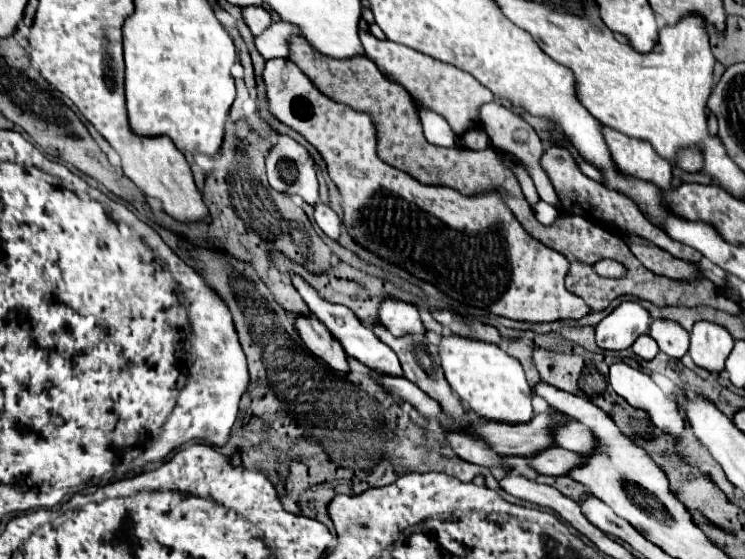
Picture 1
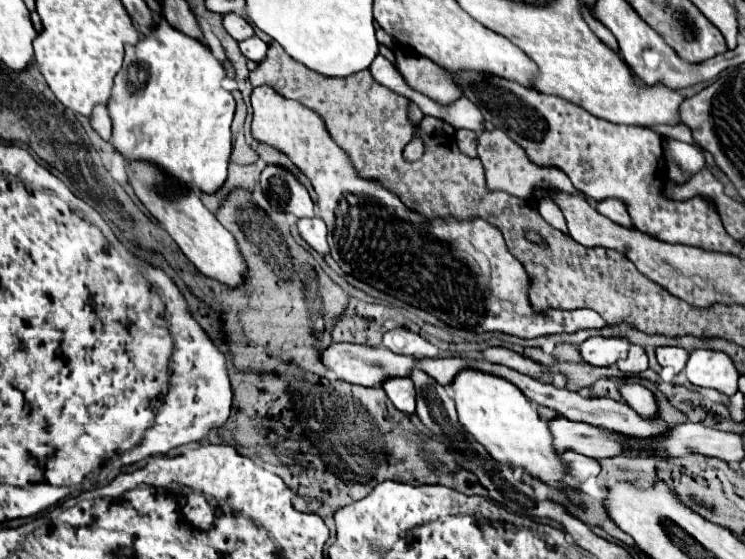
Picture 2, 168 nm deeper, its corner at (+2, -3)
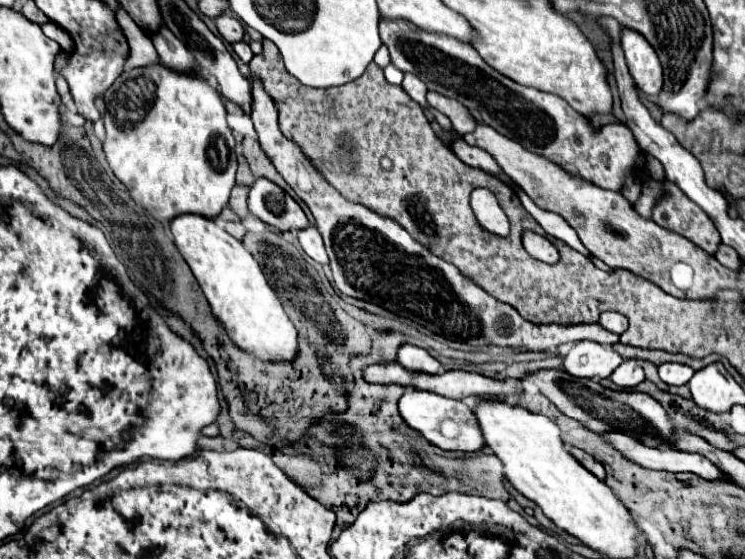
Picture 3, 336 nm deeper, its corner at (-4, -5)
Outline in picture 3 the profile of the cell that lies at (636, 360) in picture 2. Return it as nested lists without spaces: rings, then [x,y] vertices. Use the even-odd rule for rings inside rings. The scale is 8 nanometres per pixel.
[[[625,360],[613,374],[611,380],[619,388],[635,388],[639,382],[645,380],[645,372],[641,366],[641,360]]]

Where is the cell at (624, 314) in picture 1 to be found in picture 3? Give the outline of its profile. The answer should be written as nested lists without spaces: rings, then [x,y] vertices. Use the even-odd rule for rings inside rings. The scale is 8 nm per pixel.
[[[577,342],[573,350],[565,356],[563,370],[577,378],[607,378],[623,362],[611,346],[601,346],[597,342]]]

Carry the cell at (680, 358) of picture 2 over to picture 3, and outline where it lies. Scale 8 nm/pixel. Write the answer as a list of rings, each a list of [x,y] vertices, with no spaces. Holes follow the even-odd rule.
[[[677,362],[659,364],[659,378],[669,386],[683,386],[691,380],[693,374],[695,370],[687,364],[677,364]]]

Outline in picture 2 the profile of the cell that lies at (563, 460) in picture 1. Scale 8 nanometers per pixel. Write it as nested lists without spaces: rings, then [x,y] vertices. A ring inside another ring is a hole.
[[[573,450],[563,452],[563,460],[567,460],[567,466],[571,468],[571,476],[575,476],[575,480],[579,480],[579,482],[583,482],[591,476],[597,476],[601,470],[601,466],[595,458],[587,458]]]

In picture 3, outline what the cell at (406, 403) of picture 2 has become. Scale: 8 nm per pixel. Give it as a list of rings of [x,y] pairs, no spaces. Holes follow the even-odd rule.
[[[407,390],[399,400],[399,414],[411,428],[421,432],[429,442],[433,442],[443,450],[477,452],[485,446],[477,418],[473,416],[473,412],[465,402],[443,398],[439,394],[425,392],[425,390]]]

